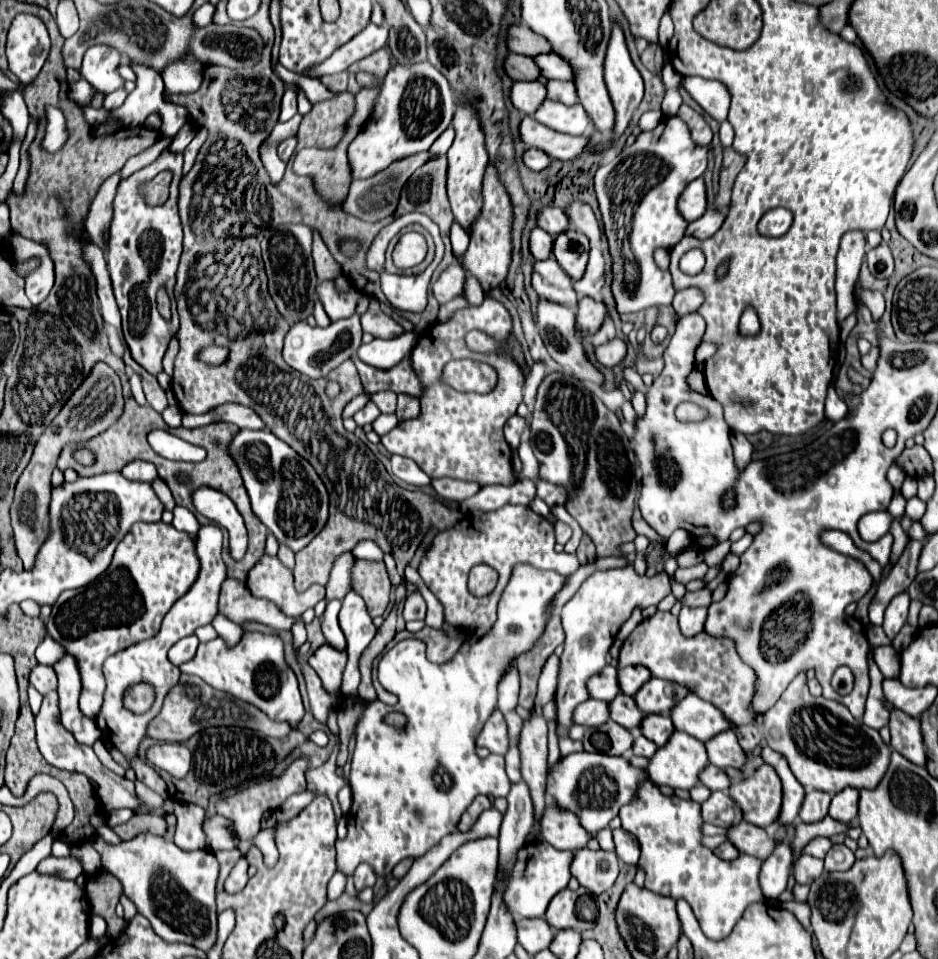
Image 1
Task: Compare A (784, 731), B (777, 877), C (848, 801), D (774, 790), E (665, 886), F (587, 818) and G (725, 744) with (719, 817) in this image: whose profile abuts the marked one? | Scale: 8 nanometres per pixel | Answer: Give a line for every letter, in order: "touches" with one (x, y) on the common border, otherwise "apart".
A: apart
B: apart
C: apart
D: touches (736, 804)
E: touches (700, 813)
F: apart
G: apart

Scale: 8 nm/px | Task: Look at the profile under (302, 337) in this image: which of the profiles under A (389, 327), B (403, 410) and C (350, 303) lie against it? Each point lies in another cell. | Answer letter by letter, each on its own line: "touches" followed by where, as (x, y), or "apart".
A: touches (363, 313)
B: apart
C: touches (352, 315)

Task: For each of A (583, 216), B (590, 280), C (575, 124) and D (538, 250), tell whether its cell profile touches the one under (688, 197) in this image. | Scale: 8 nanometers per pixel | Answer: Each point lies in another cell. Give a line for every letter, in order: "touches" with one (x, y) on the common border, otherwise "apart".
A: apart
B: apart
C: apart
D: apart

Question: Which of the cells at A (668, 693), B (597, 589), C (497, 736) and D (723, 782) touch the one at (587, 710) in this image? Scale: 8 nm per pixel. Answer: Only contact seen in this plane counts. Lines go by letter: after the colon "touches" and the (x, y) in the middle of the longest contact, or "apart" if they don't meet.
A: apart
B: touches (575, 709)
C: apart
D: apart

